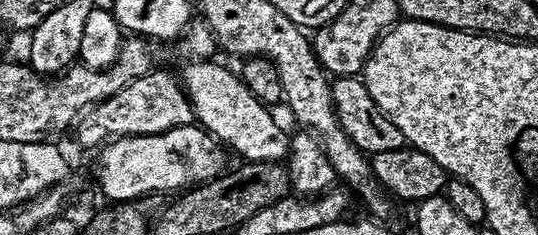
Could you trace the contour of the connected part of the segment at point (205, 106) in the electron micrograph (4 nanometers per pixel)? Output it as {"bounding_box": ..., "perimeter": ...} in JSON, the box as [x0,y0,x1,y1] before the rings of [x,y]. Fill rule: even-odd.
{"bounding_box":[181,59,290,162],"perimeter":[[[213,59],[192,60],[181,74],[182,88],[192,103],[194,118],[205,132],[213,134],[222,146],[233,148],[246,162],[284,162],[290,152],[290,138],[269,114],[272,113],[270,106],[255,99],[234,70],[232,73],[215,62]]]}

